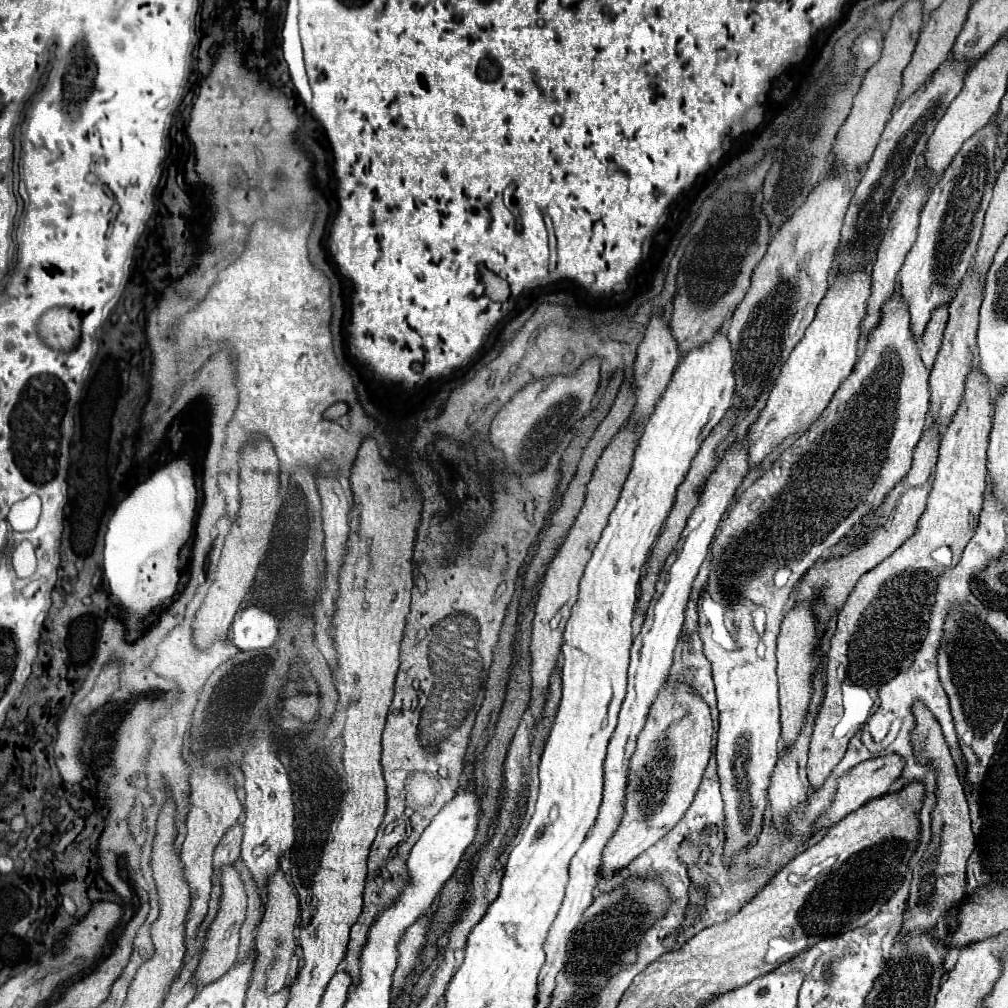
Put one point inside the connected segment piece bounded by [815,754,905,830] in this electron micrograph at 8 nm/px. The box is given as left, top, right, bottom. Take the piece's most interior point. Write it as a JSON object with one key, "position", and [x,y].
{"position":[872,778]}

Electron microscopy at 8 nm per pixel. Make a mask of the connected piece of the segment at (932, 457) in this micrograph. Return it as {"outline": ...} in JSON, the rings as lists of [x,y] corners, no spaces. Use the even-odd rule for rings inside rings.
{"outline":[[[927,426],[925,430],[927,432],[923,432],[923,438],[919,440],[919,444],[915,448],[913,466],[911,466],[909,474],[905,476],[905,480],[899,482],[897,488],[893,488],[893,492],[889,492],[889,496],[885,498],[885,502],[877,510],[873,510],[859,524],[853,526],[853,530],[833,548],[833,554],[829,556],[829,560],[817,562],[805,574],[805,578],[799,586],[797,598],[805,600],[805,598],[813,596],[813,592],[819,590],[819,596],[823,600],[819,616],[821,616],[823,624],[825,624],[825,620],[835,616],[837,610],[845,604],[845,600],[851,594],[857,580],[867,570],[877,566],[881,560],[891,556],[913,534],[913,530],[917,526],[917,520],[925,510],[927,494],[929,494],[931,482],[935,478],[935,460],[937,460],[937,450],[939,450],[939,440],[941,440],[939,434],[937,434],[937,428]],[[927,444],[931,444],[931,446],[927,446]]]}

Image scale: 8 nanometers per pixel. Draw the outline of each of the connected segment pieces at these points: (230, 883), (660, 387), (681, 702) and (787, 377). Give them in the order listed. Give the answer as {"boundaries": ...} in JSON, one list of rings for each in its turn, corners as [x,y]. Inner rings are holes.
{"boundaries":[[[[223,866],[223,898],[221,898],[221,908],[217,912],[215,922],[209,926],[209,934],[205,940],[205,950],[201,956],[201,962],[197,966],[195,978],[199,982],[199,986],[209,984],[211,980],[217,980],[221,974],[225,974],[237,960],[237,948],[239,948],[239,928],[245,920],[245,910],[247,910],[247,892],[245,892],[245,884],[239,876],[239,872],[235,868]]],[[[655,314],[655,316],[651,316],[645,338],[637,348],[637,358],[635,358],[635,366],[633,366],[633,390],[635,390],[637,402],[635,402],[635,408],[633,408],[631,418],[629,418],[631,424],[641,428],[649,420],[649,416],[653,414],[653,408],[661,400],[661,394],[669,386],[669,380],[671,380],[677,364],[679,364],[679,352],[677,352],[675,340],[671,336],[671,330],[665,324],[663,316]]],[[[665,684],[637,738],[637,750],[629,766],[625,816],[603,852],[603,876],[627,866],[683,818],[711,758],[711,734],[713,724],[705,700],[685,684],[675,688]]],[[[855,272],[847,280],[837,278],[833,286],[827,290],[825,298],[817,306],[815,320],[807,328],[801,342],[793,348],[789,360],[781,368],[781,376],[777,378],[765,410],[759,418],[749,426],[745,436],[745,448],[749,456],[749,468],[759,470],[767,466],[779,452],[781,444],[795,436],[805,426],[811,426],[819,418],[819,414],[827,408],[833,394],[839,390],[843,380],[851,374],[857,362],[857,340],[859,340],[859,324],[865,316],[865,304],[871,292],[871,276],[869,272]]]]}

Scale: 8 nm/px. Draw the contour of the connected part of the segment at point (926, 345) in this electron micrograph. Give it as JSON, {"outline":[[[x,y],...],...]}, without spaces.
{"outline":[[[947,306],[943,308],[937,308],[931,316],[931,322],[927,324],[927,330],[923,334],[923,342],[919,346],[919,352],[921,352],[921,360],[925,364],[925,368],[931,372],[933,364],[935,364],[935,358],[937,358],[937,352],[941,348],[941,340],[943,340],[943,330],[945,330],[945,324],[947,324]]]}

